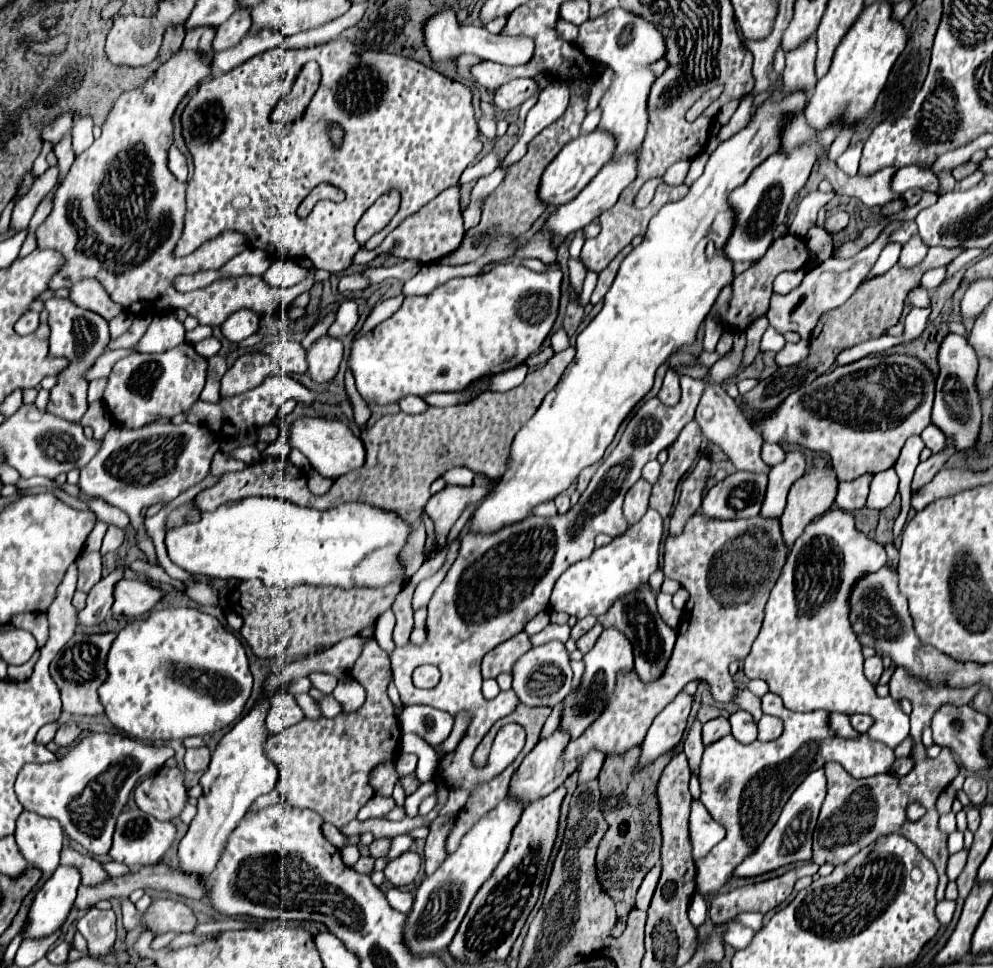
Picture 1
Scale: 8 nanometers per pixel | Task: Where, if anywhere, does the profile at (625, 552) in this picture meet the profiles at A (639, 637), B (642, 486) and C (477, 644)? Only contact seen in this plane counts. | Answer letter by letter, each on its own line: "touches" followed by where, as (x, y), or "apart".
A: touches (620, 597)
B: touches (640, 519)
C: touches (563, 572)

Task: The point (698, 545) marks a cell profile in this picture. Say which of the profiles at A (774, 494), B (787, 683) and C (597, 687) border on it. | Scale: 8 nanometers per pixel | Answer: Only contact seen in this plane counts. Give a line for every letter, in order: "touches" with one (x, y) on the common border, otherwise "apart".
A: touches (767, 518)
B: touches (765, 606)
C: touches (607, 702)

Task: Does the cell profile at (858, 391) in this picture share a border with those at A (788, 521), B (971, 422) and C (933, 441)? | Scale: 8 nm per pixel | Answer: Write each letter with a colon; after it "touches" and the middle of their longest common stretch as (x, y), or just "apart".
A: touches (835, 473)
B: touches (933, 399)
C: touches (925, 426)

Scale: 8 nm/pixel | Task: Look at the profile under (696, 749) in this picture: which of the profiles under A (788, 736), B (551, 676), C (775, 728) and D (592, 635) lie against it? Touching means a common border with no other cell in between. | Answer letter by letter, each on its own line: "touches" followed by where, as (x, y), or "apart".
A: touches (700, 759)
B: apart
C: apart
D: apart

